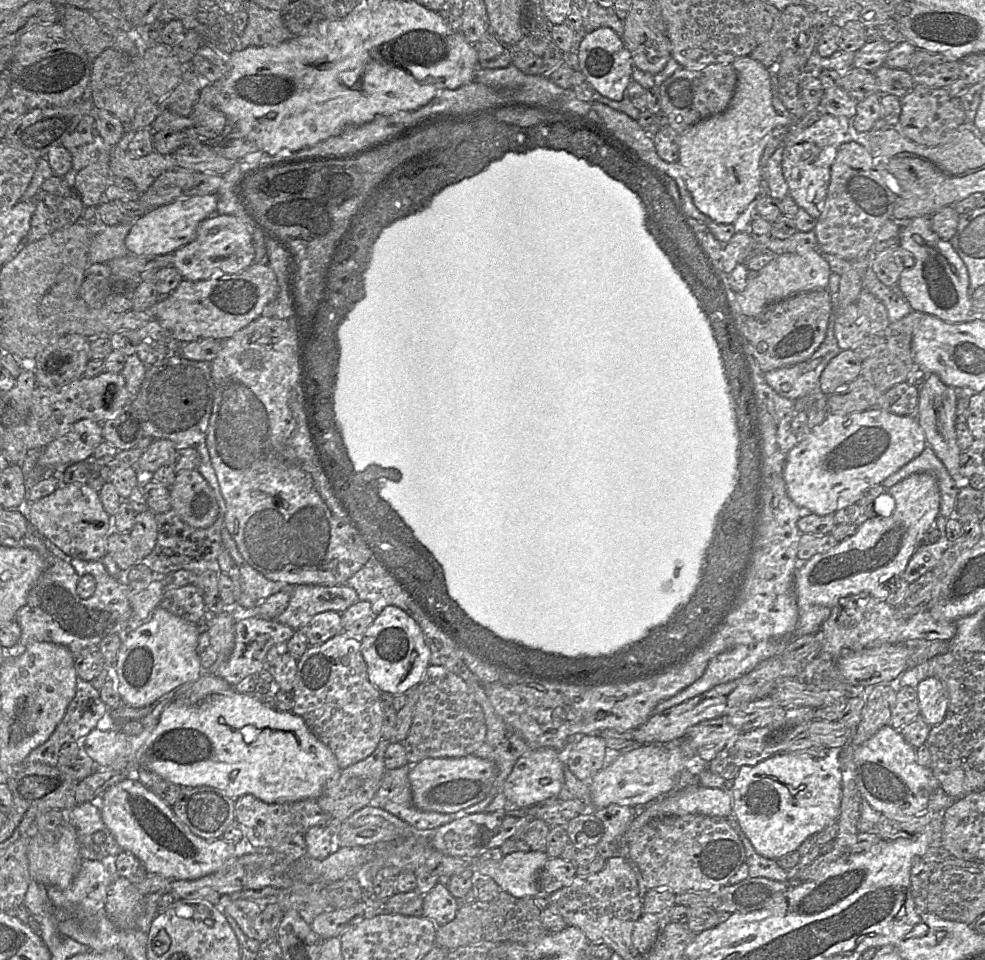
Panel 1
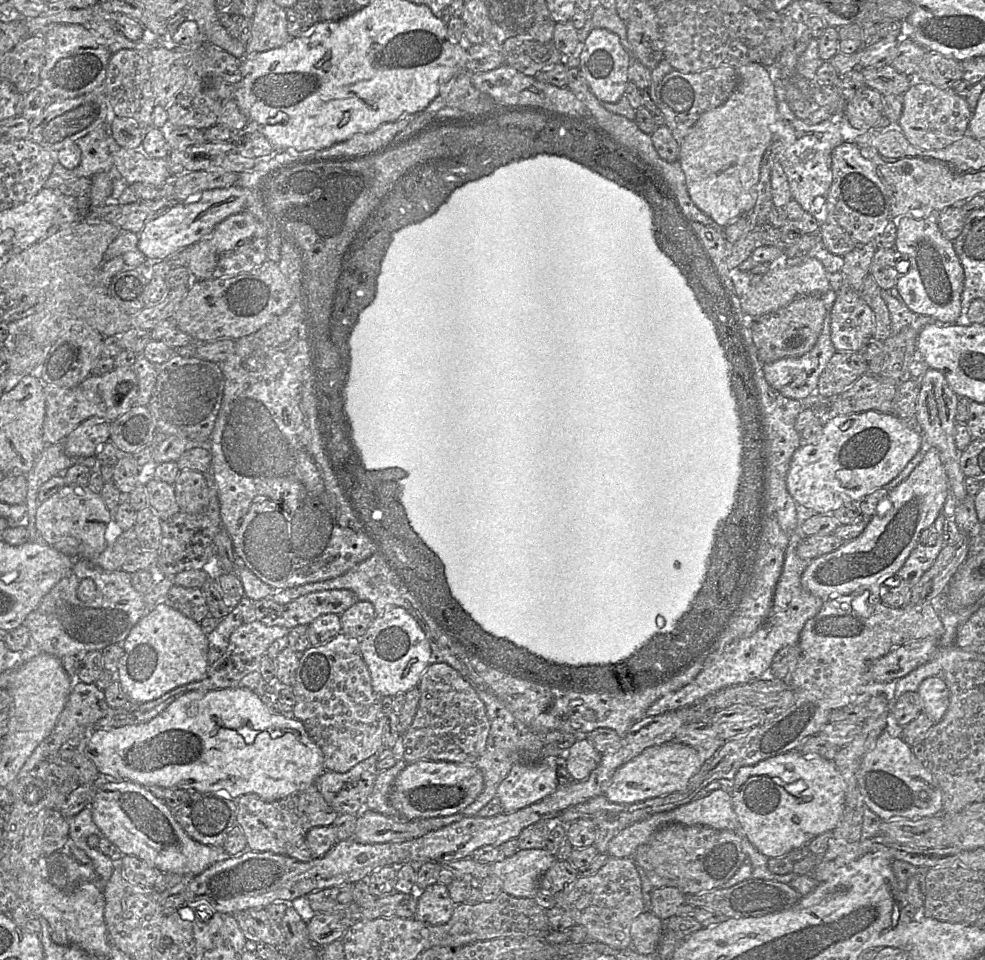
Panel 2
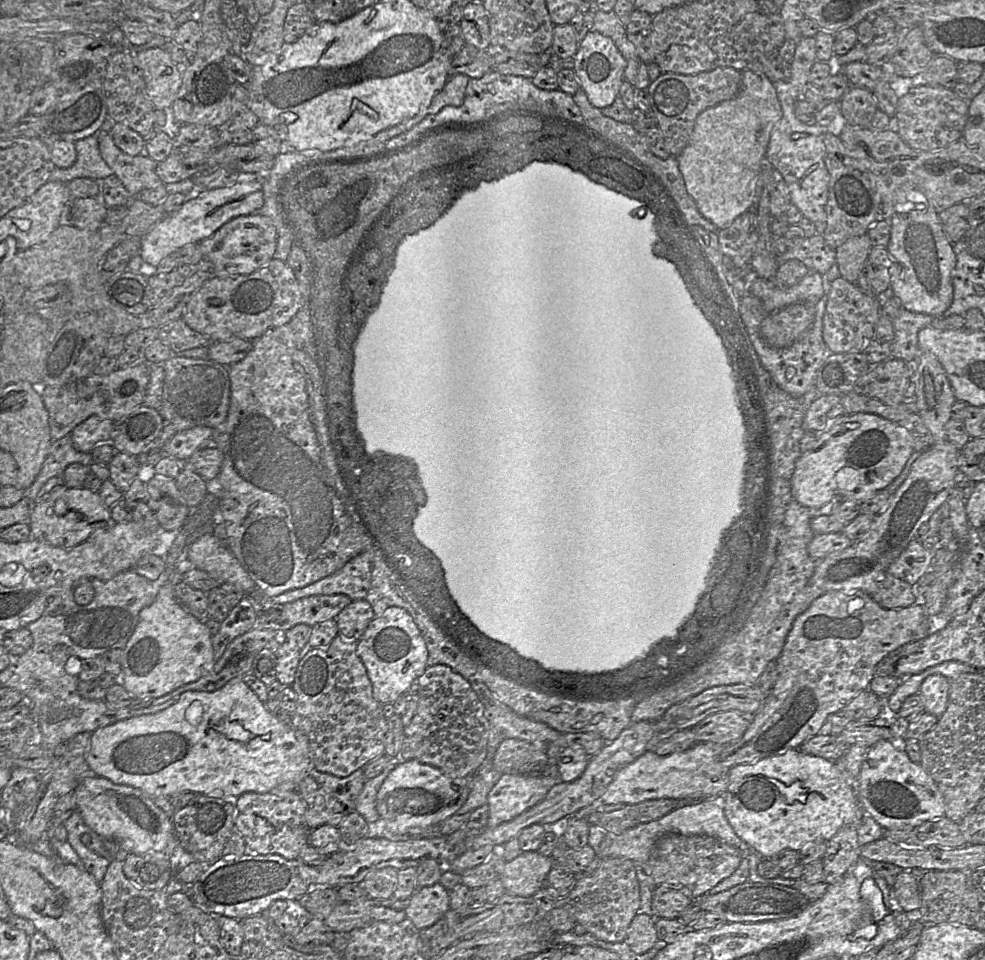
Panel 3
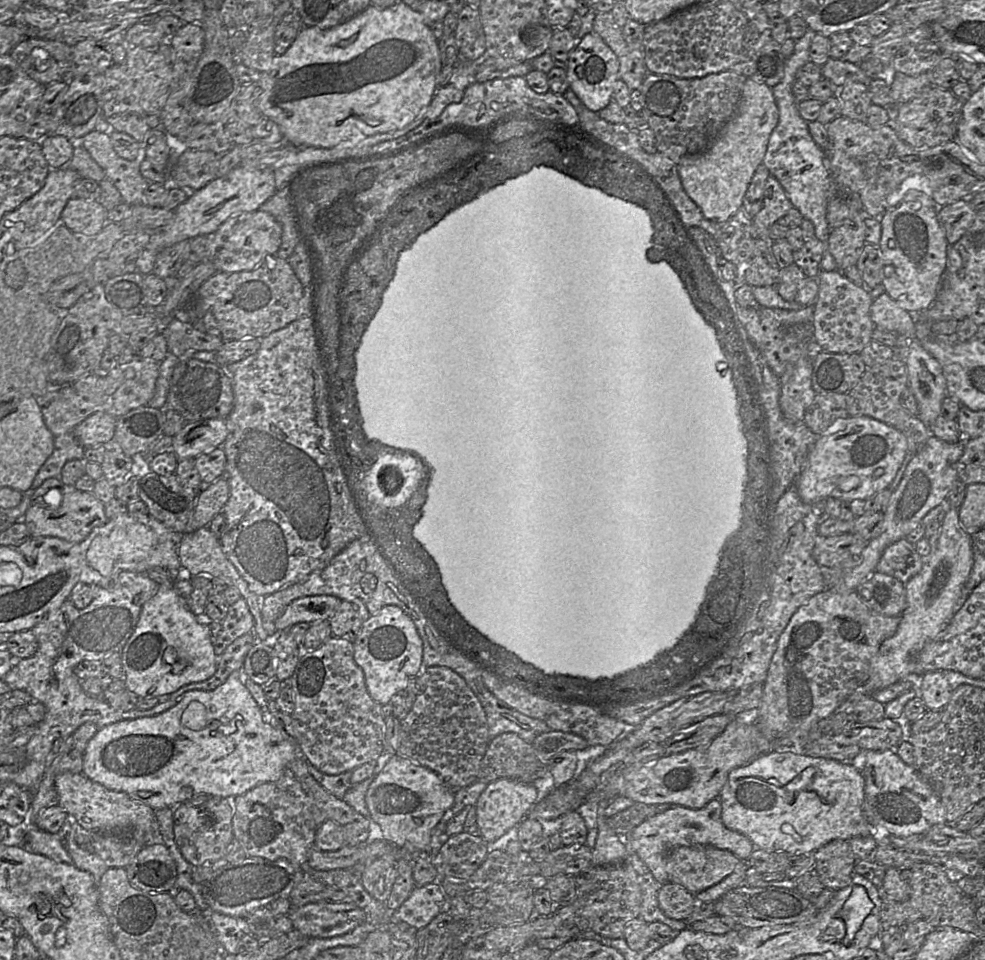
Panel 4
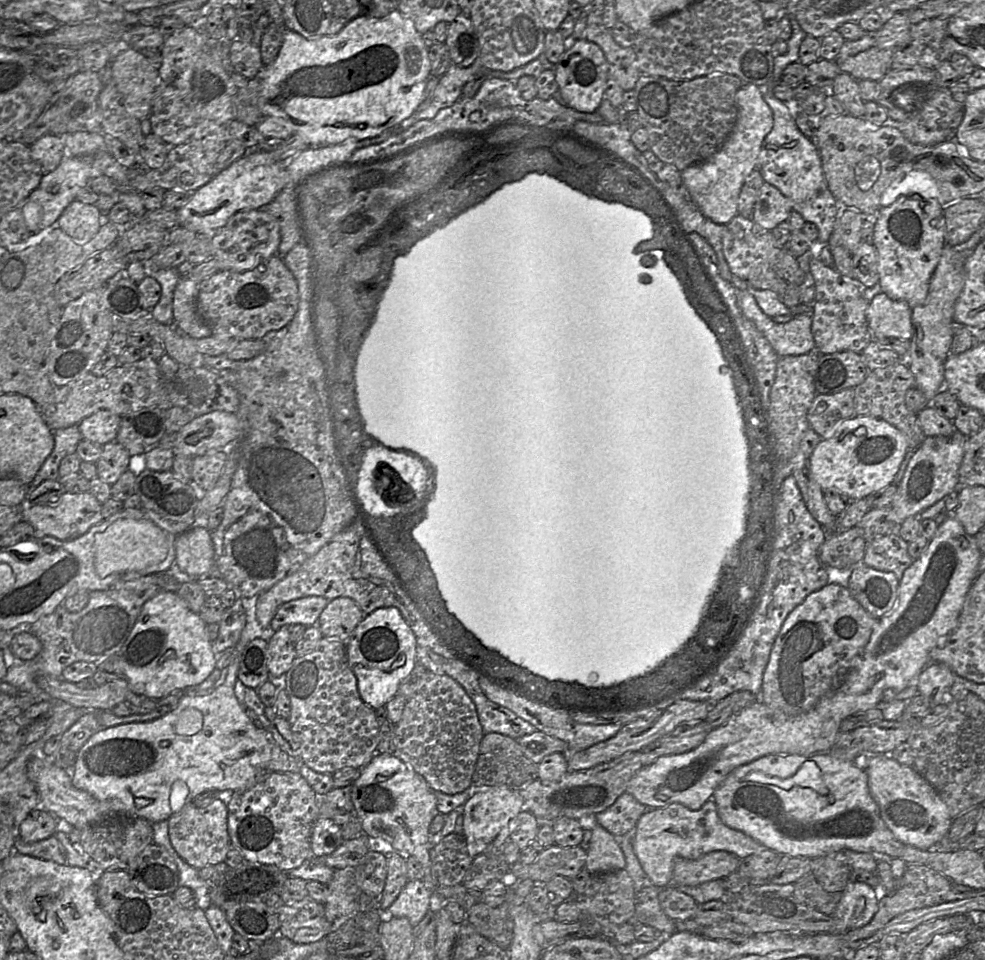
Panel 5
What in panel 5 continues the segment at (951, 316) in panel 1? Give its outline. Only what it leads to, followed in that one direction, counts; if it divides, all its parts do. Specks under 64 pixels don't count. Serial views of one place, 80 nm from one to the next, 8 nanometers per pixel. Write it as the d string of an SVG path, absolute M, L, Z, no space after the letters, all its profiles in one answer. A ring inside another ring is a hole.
M912 194L899 196L874 216L872 244L878 252L878 284L889 298L906 301L911 308L926 300L930 280L947 246L943 211L937 200Z

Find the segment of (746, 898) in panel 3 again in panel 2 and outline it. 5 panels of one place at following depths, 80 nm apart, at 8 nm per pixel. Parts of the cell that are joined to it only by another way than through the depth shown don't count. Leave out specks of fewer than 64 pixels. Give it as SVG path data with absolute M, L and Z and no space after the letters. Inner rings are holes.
M748 878L729 888L716 888L698 894L685 894L685 904L721 913L727 918L760 917L777 913L795 905L801 895L789 884L758 878Z

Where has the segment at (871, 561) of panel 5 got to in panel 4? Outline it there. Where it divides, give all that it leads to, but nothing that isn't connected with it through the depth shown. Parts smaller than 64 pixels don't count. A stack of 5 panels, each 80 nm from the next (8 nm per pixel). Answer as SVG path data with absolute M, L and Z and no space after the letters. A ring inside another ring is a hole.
M905 538L886 547L877 564L878 572L888 574L906 584L922 568L923 557Z

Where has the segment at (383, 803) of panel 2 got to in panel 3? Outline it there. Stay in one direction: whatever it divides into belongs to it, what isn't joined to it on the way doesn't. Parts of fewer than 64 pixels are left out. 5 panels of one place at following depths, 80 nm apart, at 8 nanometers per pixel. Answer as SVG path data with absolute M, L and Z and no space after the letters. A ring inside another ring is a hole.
M401 757L390 758L388 765L379 775L366 780L361 793L357 797L354 811L361 814L368 823L381 818L376 809L378 791L389 773L403 761L405 760Z

